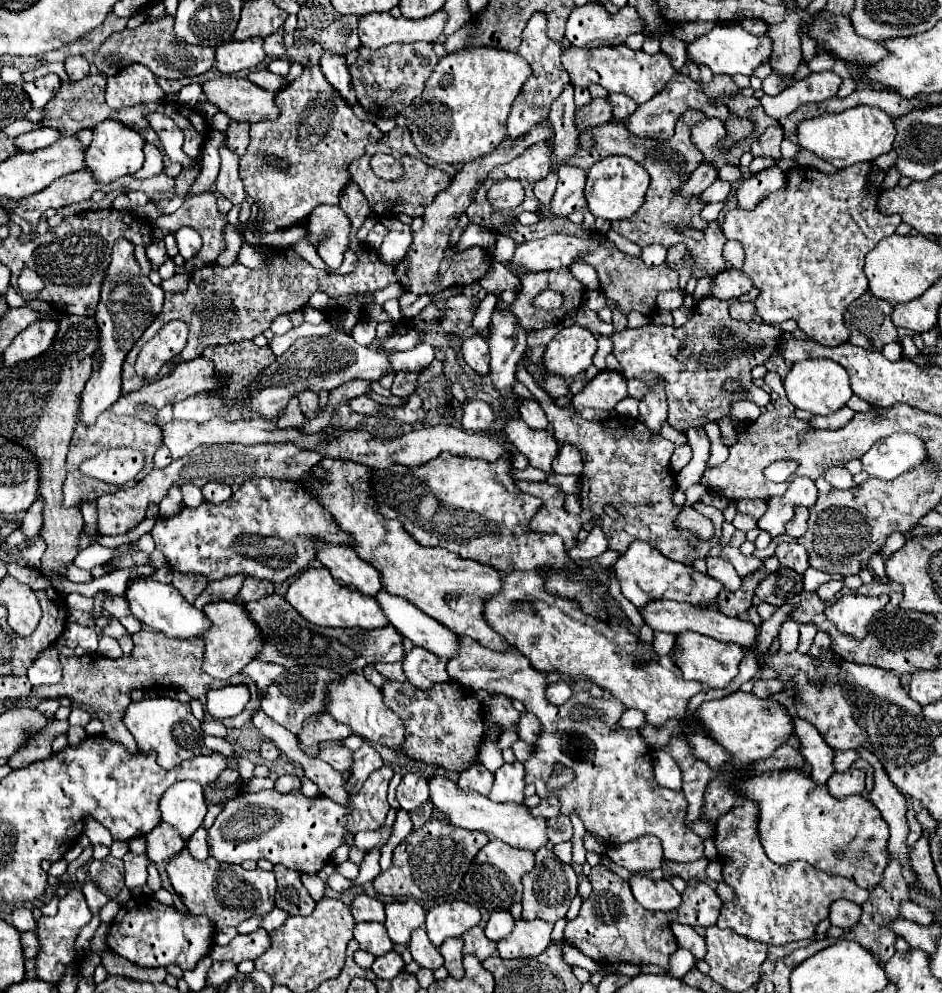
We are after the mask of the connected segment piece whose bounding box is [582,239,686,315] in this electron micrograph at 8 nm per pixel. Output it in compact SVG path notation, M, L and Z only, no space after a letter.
M606 239L594 253L582 255L582 259L598 271L600 285L602 285L600 289L604 291L604 295L608 299L616 301L624 315L628 315L630 311L640 311L642 315L652 315L656 311L658 293L678 289L678 271L674 269L674 265L684 257L686 257L686 247L678 243L672 249L668 249L668 261L664 265L646 267L646 263L642 263L642 259L624 255L622 251L618 251L618 247L612 241L606 241Z

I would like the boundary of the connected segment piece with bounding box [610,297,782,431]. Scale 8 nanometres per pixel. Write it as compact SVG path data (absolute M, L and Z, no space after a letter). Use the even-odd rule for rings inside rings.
M708 297L696 308L701 313L694 313L682 327L648 323L638 329L626 327L610 337L614 343L612 353L622 363L626 377L640 377L646 385L652 385L654 375L662 375L666 379L668 423L678 431L726 417L728 403L734 399L750 399L758 407L770 403L770 395L752 383L750 371L756 365L762 365L776 351L776 341L782 337L782 331L772 325L736 321L730 317L728 309L728 301ZM722 327L732 331L732 337L724 343L714 337L714 333ZM728 379L738 381L744 393L728 393L724 389Z

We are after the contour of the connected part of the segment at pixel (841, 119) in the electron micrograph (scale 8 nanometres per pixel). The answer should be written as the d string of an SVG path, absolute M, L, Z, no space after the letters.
M860 105L846 109L836 115L820 115L814 119L804 119L798 125L798 143L802 149L816 153L820 159L832 163L838 169L850 167L858 161L872 161L892 149L896 137L894 121L878 107Z

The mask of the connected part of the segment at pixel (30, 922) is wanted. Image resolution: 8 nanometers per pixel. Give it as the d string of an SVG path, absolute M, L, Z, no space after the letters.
M18 907L18 909L12 909L12 925L18 929L18 931L34 931L36 929L36 921L32 917L32 911L24 909L24 907Z

